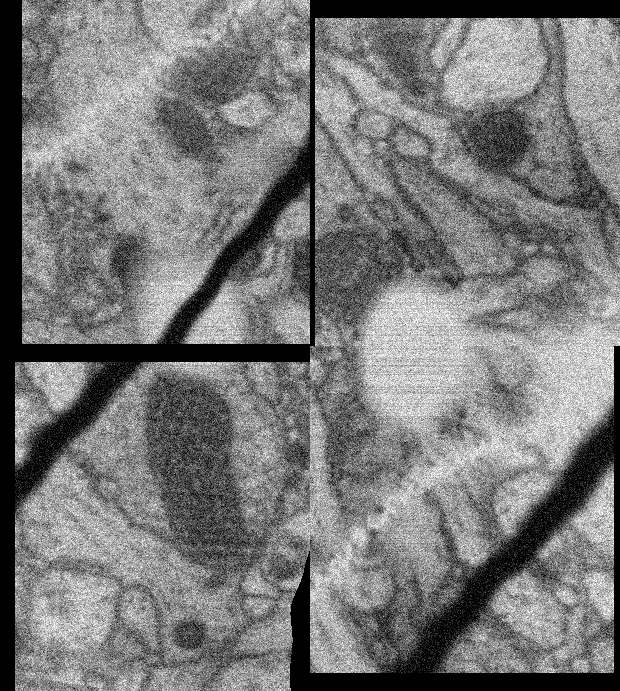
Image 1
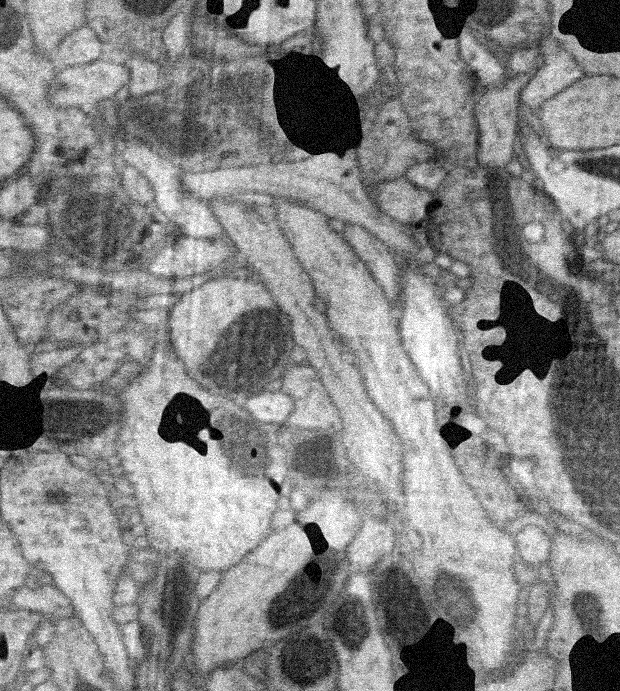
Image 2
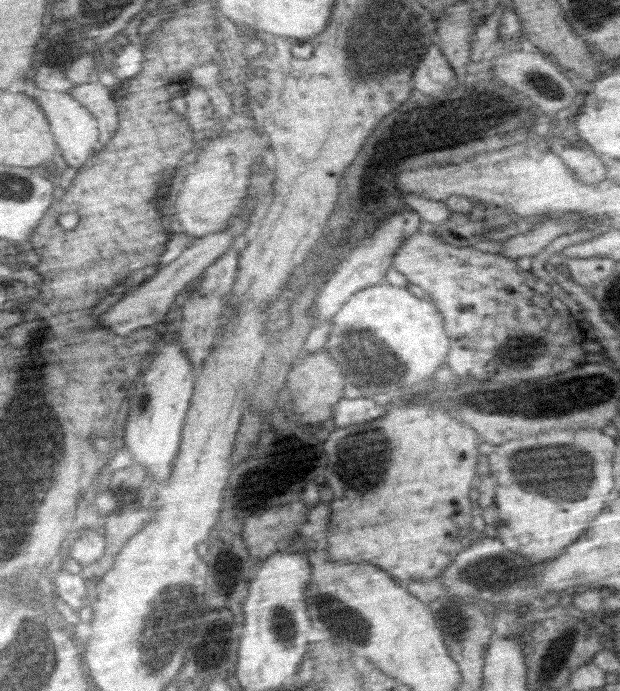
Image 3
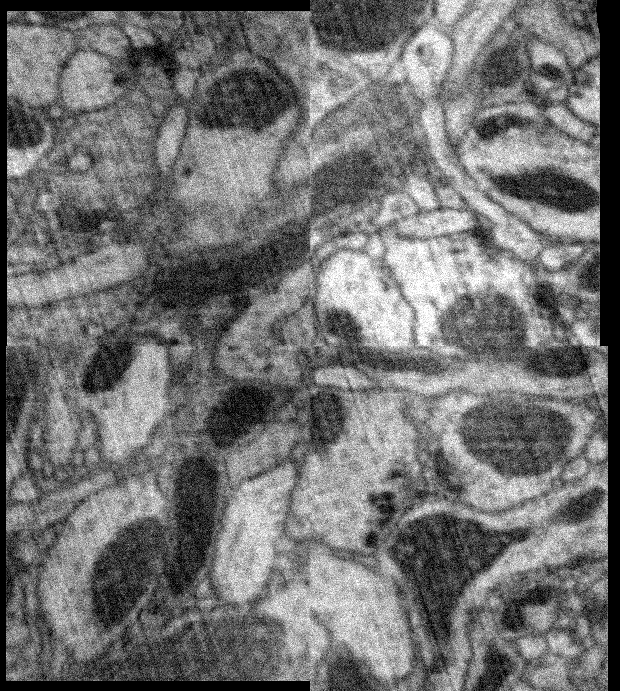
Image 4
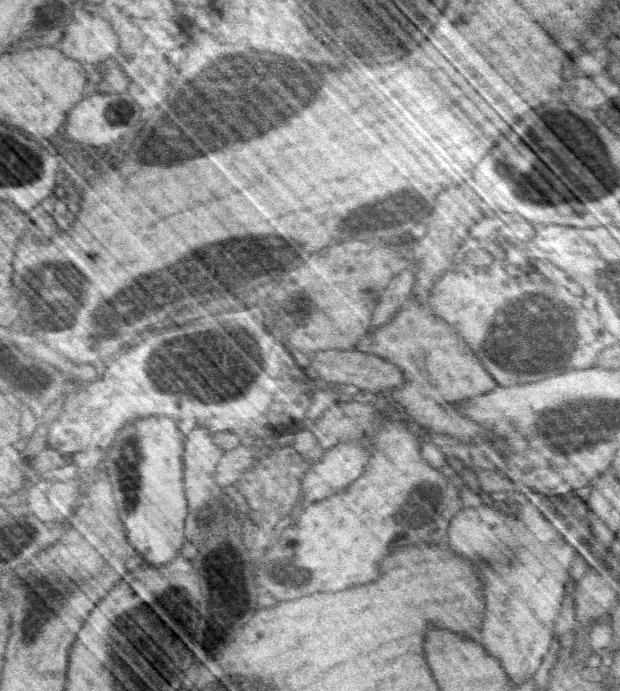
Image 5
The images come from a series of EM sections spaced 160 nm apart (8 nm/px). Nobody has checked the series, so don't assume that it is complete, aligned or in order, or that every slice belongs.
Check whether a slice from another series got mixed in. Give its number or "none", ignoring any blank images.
none

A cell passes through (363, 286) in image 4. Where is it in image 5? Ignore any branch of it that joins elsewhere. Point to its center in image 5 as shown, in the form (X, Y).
(438, 368)

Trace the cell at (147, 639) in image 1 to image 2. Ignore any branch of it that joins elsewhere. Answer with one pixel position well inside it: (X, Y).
(532, 545)

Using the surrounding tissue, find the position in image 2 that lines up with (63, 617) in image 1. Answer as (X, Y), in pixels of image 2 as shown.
(464, 578)

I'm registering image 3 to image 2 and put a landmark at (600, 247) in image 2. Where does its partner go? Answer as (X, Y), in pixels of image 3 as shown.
(0, 266)

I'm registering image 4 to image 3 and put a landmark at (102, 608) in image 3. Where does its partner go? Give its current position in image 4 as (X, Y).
(68, 528)

